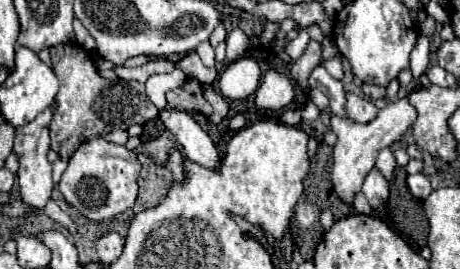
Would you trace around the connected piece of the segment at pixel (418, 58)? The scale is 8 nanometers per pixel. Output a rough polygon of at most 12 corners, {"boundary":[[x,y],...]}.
{"boundary":[[419,34],[411,52],[413,76],[429,66],[429,38]]}

